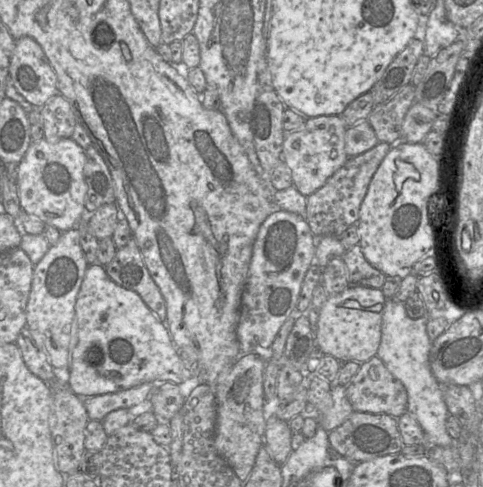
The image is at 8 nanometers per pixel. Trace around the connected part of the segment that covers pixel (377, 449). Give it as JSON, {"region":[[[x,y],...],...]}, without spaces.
{"region":[[[352,412],[342,425],[328,434],[331,446],[348,461],[358,464],[385,455],[398,454],[404,444],[397,419],[387,414]]]}

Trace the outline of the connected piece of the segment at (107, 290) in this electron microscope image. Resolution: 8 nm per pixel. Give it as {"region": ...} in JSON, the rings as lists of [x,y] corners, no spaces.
{"region":[[[90,264],[85,272],[75,303],[75,333],[70,340],[70,364],[67,386],[78,397],[92,397],[126,390],[142,383],[173,382],[183,384],[192,375],[183,366],[178,348],[165,322],[160,321],[141,297],[112,281],[105,267]]]}

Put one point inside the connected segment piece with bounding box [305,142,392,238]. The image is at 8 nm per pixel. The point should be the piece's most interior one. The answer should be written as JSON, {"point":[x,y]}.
{"point":[333,208]}

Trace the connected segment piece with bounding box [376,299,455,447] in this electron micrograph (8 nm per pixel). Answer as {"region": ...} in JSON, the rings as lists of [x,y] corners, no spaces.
{"region":[[[387,299],[382,319],[381,342],[376,357],[405,387],[408,396],[407,413],[418,421],[428,442],[447,447],[455,444],[455,440],[446,430],[449,411],[443,399],[442,385],[434,377],[430,367],[432,342],[427,334],[427,321],[427,316],[411,319],[407,315],[405,303]]]}

